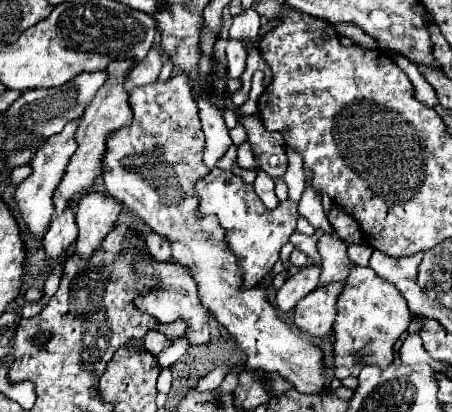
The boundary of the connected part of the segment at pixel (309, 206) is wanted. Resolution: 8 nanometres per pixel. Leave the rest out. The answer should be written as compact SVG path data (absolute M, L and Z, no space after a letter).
M307 173L307 177L305 177L305 193L303 193L301 201L299 201L299 215L305 217L315 229L322 229L325 233L333 234L333 228L327 220L325 211L323 211L321 197L313 189L311 181L313 181L313 173Z

